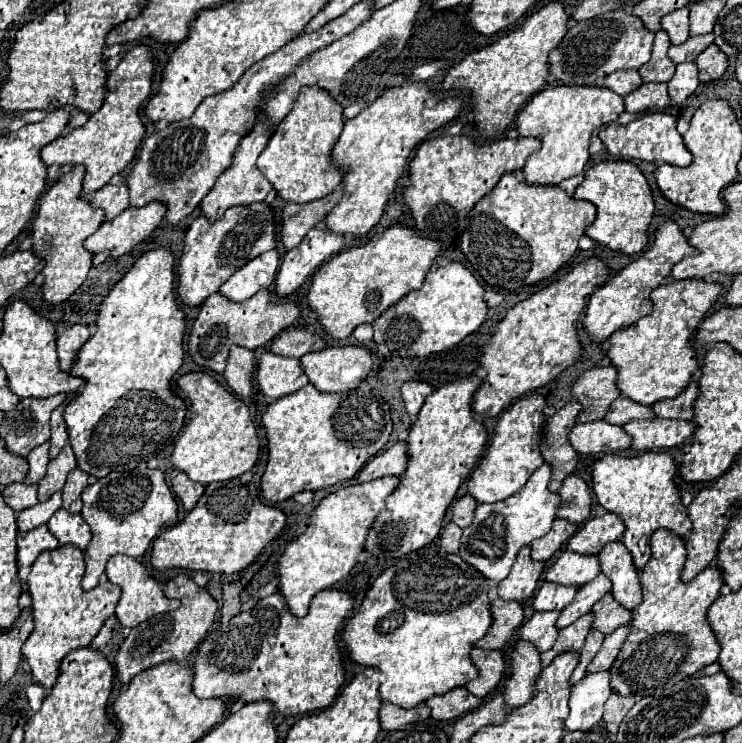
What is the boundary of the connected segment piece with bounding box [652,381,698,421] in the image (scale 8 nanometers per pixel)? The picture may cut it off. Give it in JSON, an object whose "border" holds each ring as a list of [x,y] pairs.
{"border":[[[692,381],[678,397],[674,399],[664,399],[652,405],[656,417],[668,417],[668,419],[680,419],[680,421],[692,421],[694,419],[694,409],[692,403],[698,397],[698,385]]]}

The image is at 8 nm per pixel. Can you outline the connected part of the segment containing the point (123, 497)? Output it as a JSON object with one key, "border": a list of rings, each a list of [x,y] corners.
{"border":[[[146,463],[138,465],[134,471],[110,473],[104,479],[98,479],[94,485],[88,485],[82,493],[82,503],[84,507],[80,515],[92,531],[92,541],[84,549],[84,591],[90,591],[98,585],[100,575],[104,573],[104,567],[112,555],[122,553],[134,559],[142,557],[152,541],[178,521],[178,503],[164,481],[164,473],[158,469],[148,469]]]}

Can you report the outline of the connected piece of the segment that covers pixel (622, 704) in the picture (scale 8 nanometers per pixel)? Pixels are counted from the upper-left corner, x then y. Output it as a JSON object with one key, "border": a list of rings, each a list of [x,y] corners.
{"border":[[[610,695],[610,699],[606,701],[606,707],[604,707],[604,723],[616,723],[620,725],[624,715],[630,711],[630,707],[634,705],[634,697],[620,697],[620,695]]]}

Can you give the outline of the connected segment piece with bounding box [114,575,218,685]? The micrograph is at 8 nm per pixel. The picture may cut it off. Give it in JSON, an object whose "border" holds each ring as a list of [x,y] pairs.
{"border":[[[178,575],[178,577],[170,579],[164,587],[164,595],[168,599],[178,599],[180,607],[172,613],[156,615],[156,617],[148,619],[146,623],[134,627],[130,631],[130,635],[124,639],[124,643],[118,649],[118,655],[114,659],[116,677],[122,685],[128,685],[130,679],[134,675],[138,675],[140,671],[146,671],[160,663],[184,661],[190,655],[190,651],[202,641],[202,637],[206,635],[210,625],[214,623],[216,609],[218,609],[216,601],[210,597],[210,593],[206,589],[198,587],[190,577]]]}

